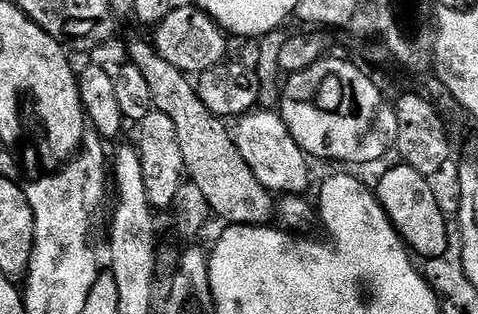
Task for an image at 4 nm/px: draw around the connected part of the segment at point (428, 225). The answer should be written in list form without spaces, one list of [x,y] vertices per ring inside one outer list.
[[[400,162],[397,165],[381,176],[378,186],[376,185],[377,200],[386,210],[405,245],[417,257],[420,255],[431,258],[442,255],[448,248],[449,231],[439,195],[430,188],[427,177],[420,175],[408,164]]]

